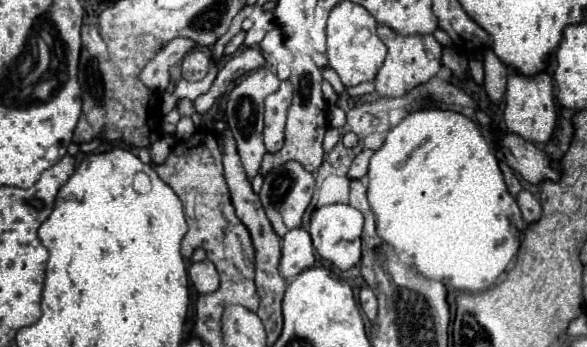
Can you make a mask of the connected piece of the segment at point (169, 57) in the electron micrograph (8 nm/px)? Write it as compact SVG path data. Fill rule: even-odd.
M176 38L170 40L162 52L156 54L156 58L150 62L148 68L144 68L144 84L154 86L154 92L164 92L164 76L168 72L168 80L170 80L170 68L176 66L184 54L188 54L192 48L196 48L194 40L188 38ZM152 72L152 74L150 74Z

